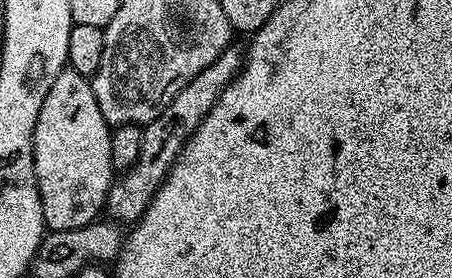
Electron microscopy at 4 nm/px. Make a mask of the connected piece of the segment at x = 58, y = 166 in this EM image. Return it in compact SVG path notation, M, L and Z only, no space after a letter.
M71 68L62 70L59 76L55 76L55 84L51 84L51 92L47 92L43 108L39 108L39 120L35 120L33 129L33 167L43 204L45 225L49 230L74 230L98 221L105 209L109 185L115 180L111 160L112 139L109 121L103 112L99 112L99 100L95 100L92 81Z

